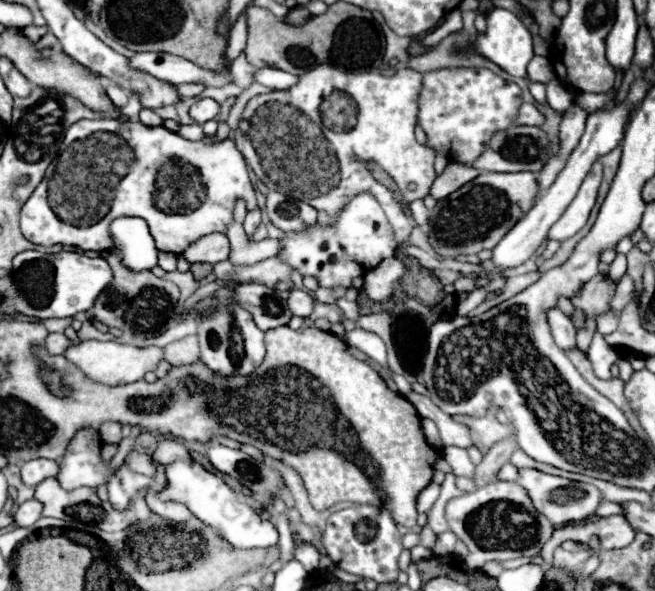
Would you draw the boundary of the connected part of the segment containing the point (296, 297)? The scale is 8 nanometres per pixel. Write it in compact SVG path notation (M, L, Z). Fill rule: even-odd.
M296 289L296 291L292 291L292 295L288 299L288 305L290 305L290 309L292 309L294 315L310 317L312 311L314 311L314 297L308 291Z

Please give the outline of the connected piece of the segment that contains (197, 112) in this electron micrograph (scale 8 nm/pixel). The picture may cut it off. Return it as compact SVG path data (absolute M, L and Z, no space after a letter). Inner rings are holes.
M198 99L192 107L190 107L190 117L196 121L196 123L206 123L210 119L216 119L220 111L220 103L214 101L214 99Z

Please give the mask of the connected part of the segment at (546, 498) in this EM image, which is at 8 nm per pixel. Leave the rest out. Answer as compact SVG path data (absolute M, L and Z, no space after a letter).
M520 469L520 479L518 483L528 491L530 499L534 501L534 507L544 513L554 525L560 523L568 523L568 521L582 521L588 519L596 513L602 495L600 489L594 487L592 483L580 483L580 481L570 481L564 477L556 477L556 475L548 475L542 473L538 469Z

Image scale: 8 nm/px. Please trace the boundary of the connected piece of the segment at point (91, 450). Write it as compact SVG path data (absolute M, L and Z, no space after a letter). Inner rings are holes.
M80 431L68 447L68 453L60 459L60 473L58 473L58 481L62 483L64 489L78 489L78 487L98 487L104 481L104 475L108 473L108 463L102 461L100 457L100 441L96 439L94 431Z

